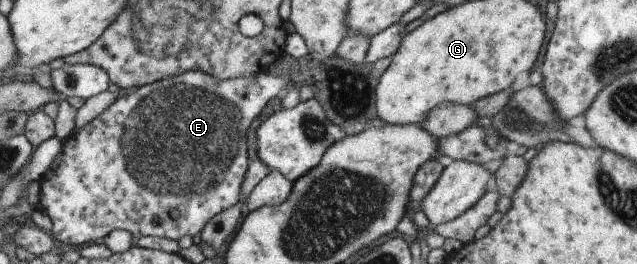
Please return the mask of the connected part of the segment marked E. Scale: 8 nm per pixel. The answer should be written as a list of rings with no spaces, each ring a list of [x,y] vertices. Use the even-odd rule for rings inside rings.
[[[189,70],[175,77],[169,77],[158,83],[148,83],[139,86],[127,97],[116,98],[108,108],[85,124],[79,131],[70,133],[66,139],[61,140],[60,151],[45,173],[39,180],[39,207],[45,210],[52,223],[48,232],[53,239],[65,245],[83,245],[89,241],[101,241],[105,235],[114,229],[123,229],[129,235],[137,239],[141,235],[153,235],[153,237],[165,237],[177,241],[182,235],[193,236],[199,233],[201,228],[217,212],[226,210],[229,206],[237,204],[240,197],[240,183],[247,165],[247,148],[245,146],[245,133],[247,127],[257,115],[261,108],[272,97],[281,96],[293,86],[293,81],[287,76],[268,76],[266,71],[260,71],[255,76],[246,78],[235,78],[232,80],[220,80],[201,70]]]

